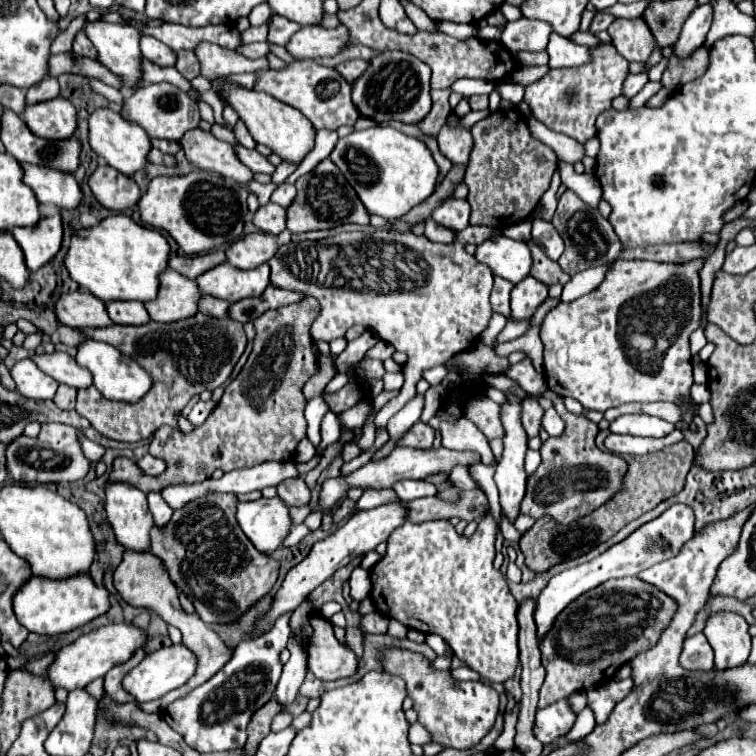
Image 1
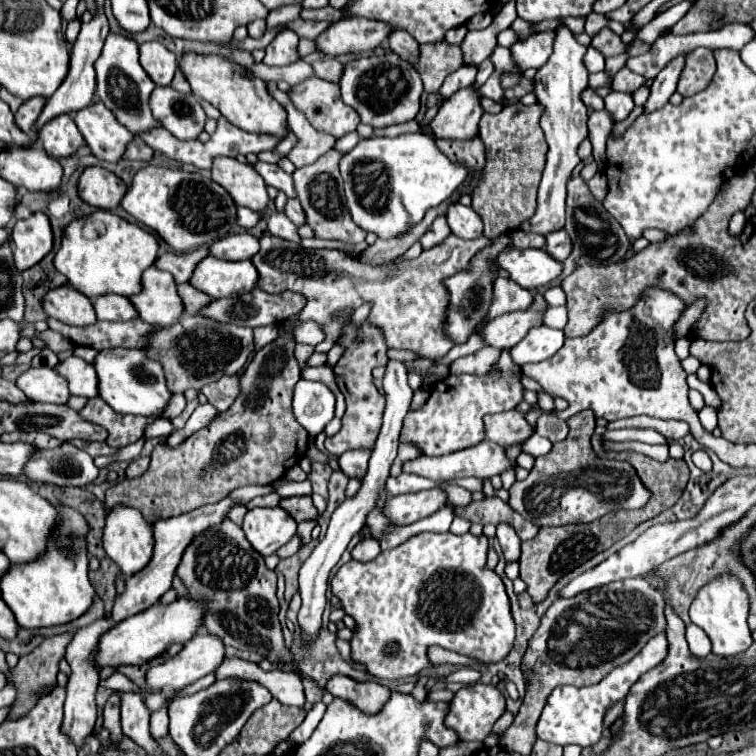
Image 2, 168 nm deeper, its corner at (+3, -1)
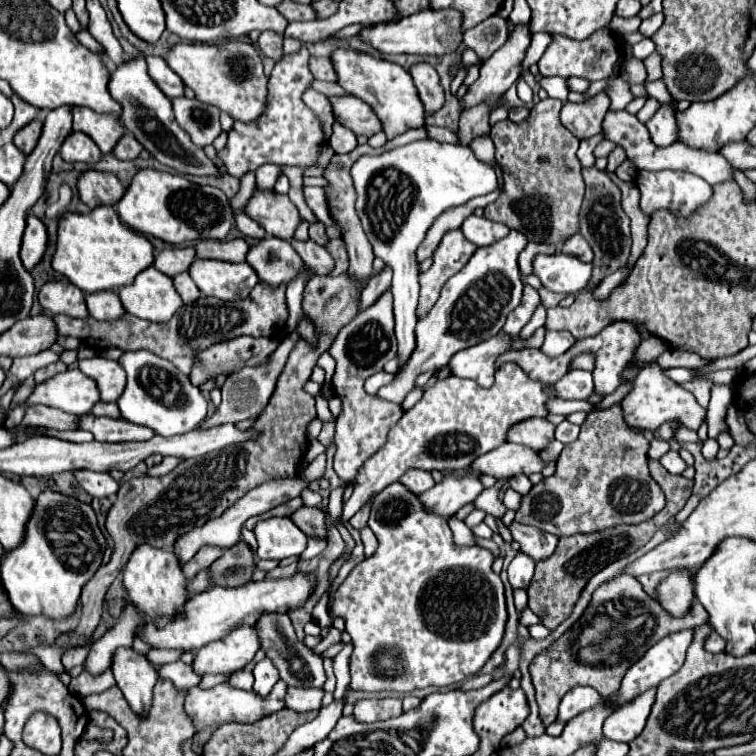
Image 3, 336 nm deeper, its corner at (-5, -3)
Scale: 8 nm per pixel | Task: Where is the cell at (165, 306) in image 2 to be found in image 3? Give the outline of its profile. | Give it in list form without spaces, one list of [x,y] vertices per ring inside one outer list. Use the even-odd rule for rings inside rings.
[[[153,265],[145,271],[141,271],[131,285],[121,287],[117,295],[119,295],[127,313],[141,317],[145,321],[153,321],[153,323],[169,321],[169,317],[173,317],[173,313],[183,305],[179,293],[173,289],[173,281],[167,275],[163,275],[161,271],[157,271]]]

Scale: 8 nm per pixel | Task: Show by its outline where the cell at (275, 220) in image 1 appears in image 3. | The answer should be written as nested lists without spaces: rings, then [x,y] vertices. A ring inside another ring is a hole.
[[[291,239],[291,245],[293,245],[293,249],[297,249],[299,257],[301,257],[303,263],[309,267],[309,271],[315,273],[317,277],[329,275],[329,273],[333,271],[335,261],[333,261],[333,257],[327,253],[325,247],[321,249],[321,245],[317,245],[317,243],[313,243],[313,241],[301,243],[301,241],[295,241],[295,239]]]

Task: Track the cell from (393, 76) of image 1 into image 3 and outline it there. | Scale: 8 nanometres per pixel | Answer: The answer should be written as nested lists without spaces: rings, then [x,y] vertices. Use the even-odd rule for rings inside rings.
[[[335,49],[331,53],[331,63],[337,73],[337,83],[345,87],[347,93],[363,99],[373,107],[373,111],[381,117],[385,125],[385,135],[387,139],[393,139],[407,129],[421,127],[425,125],[423,119],[423,109],[421,109],[421,99],[417,97],[417,89],[413,85],[411,75],[397,63],[389,63],[377,57],[371,57],[361,51],[353,49]]]

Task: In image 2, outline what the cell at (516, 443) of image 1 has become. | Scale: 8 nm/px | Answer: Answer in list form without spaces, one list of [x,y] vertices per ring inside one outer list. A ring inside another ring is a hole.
[[[497,523],[497,539],[499,539],[501,547],[503,547],[503,555],[505,555],[507,561],[519,559],[521,539],[517,537],[515,529],[509,523]]]

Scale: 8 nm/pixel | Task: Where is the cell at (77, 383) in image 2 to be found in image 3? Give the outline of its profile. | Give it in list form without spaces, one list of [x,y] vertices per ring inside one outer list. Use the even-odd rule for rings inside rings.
[[[105,357],[79,359],[79,369],[97,381],[97,387],[101,389],[101,401],[115,403],[121,397],[127,379],[123,367],[117,361]]]

